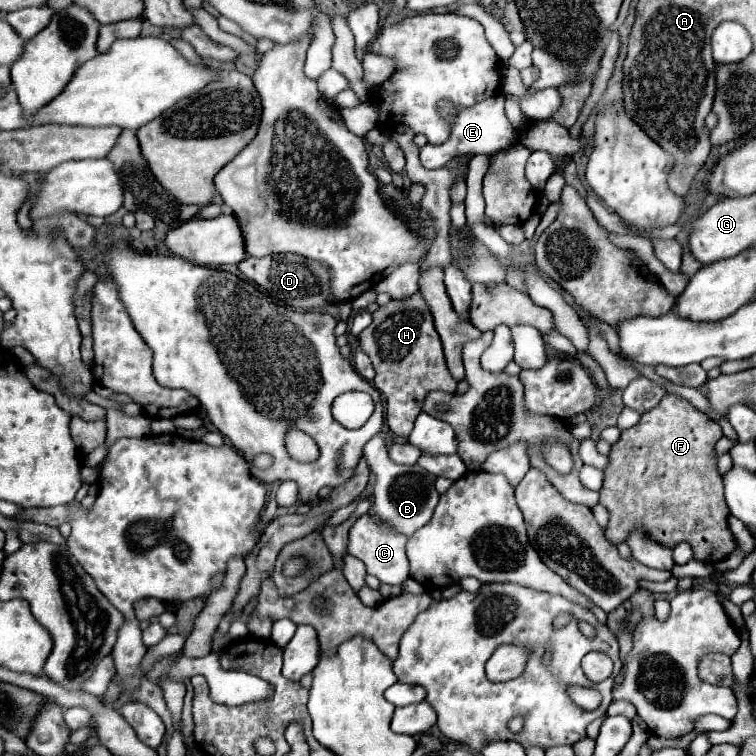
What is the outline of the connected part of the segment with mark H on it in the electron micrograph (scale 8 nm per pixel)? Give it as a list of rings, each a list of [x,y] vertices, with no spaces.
[[[415,292],[405,300],[389,300],[385,306],[373,312],[373,322],[357,338],[377,372],[373,378],[373,386],[385,398],[385,418],[393,434],[403,438],[409,436],[427,392],[443,390],[455,394],[457,382],[447,370],[443,346],[421,292]]]

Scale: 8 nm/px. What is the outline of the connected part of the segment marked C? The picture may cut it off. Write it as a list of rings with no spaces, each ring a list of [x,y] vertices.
[[[363,514],[349,530],[349,554],[363,560],[367,566],[367,572],[377,576],[383,584],[403,584],[409,578],[409,560],[405,554],[407,538],[393,532],[391,528],[385,528],[383,522],[371,518],[369,514]]]

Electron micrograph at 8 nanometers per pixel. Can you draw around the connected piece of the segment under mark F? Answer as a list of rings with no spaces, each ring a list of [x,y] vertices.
[[[665,394],[665,398],[653,410],[645,412],[633,428],[623,430],[619,442],[611,446],[605,480],[599,490],[599,504],[609,512],[609,524],[605,528],[607,540],[611,544],[621,544],[631,532],[643,530],[653,542],[669,548],[675,548],[679,542],[689,542],[693,546],[695,560],[707,564],[717,564],[733,554],[737,550],[737,540],[727,524],[729,508],[723,498],[723,482],[719,480],[715,456],[715,444],[721,436],[721,426],[677,394]]]

